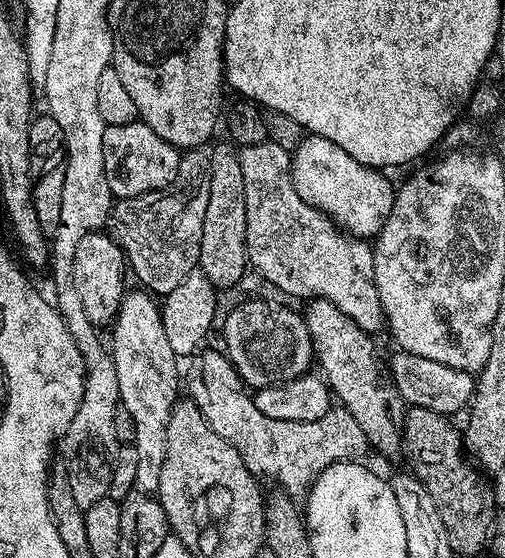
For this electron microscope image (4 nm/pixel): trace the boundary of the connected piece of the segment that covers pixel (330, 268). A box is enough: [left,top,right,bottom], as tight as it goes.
[239,139,386,334]

